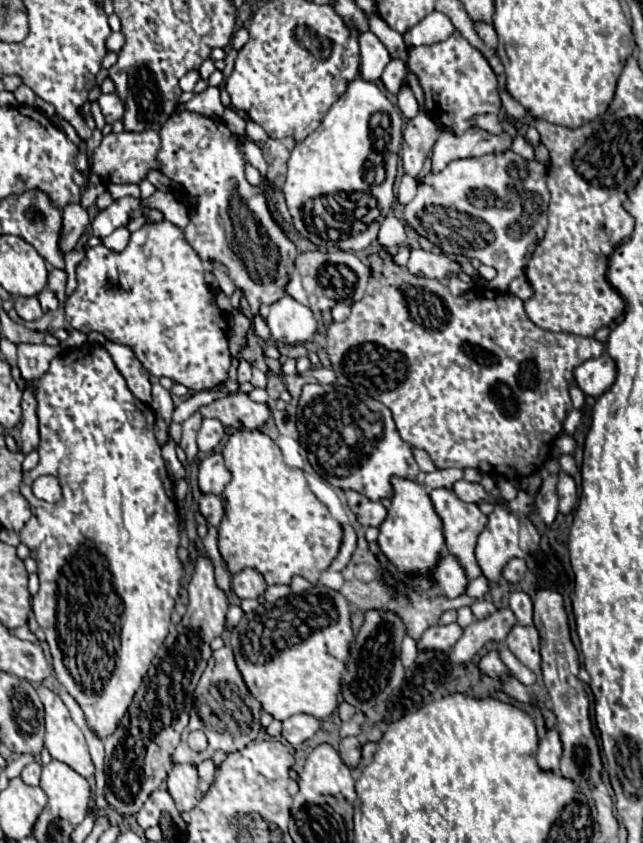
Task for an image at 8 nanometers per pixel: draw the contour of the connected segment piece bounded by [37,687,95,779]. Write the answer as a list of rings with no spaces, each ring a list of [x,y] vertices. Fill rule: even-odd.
[[[37,687],[37,693],[45,707],[45,747],[51,757],[67,763],[79,775],[89,779],[95,773],[95,765],[89,757],[83,731],[73,723],[57,693],[47,687]]]

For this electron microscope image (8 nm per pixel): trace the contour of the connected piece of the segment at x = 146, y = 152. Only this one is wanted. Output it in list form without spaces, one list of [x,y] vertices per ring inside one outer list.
[[[155,131],[143,133],[109,133],[103,137],[101,145],[93,155],[93,171],[107,183],[137,183],[153,169],[161,169],[157,153],[161,149],[161,139]]]

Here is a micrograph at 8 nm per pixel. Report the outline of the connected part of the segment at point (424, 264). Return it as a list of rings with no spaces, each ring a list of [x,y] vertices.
[[[423,249],[411,251],[407,269],[411,275],[429,277],[429,279],[443,279],[461,271],[461,267],[449,257],[445,257],[443,253],[433,253],[433,251],[423,251]]]

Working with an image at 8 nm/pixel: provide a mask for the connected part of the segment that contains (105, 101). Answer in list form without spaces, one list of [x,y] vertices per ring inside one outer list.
[[[115,93],[101,95],[99,105],[101,105],[101,111],[103,111],[107,123],[115,123],[115,121],[123,119],[123,103]]]

